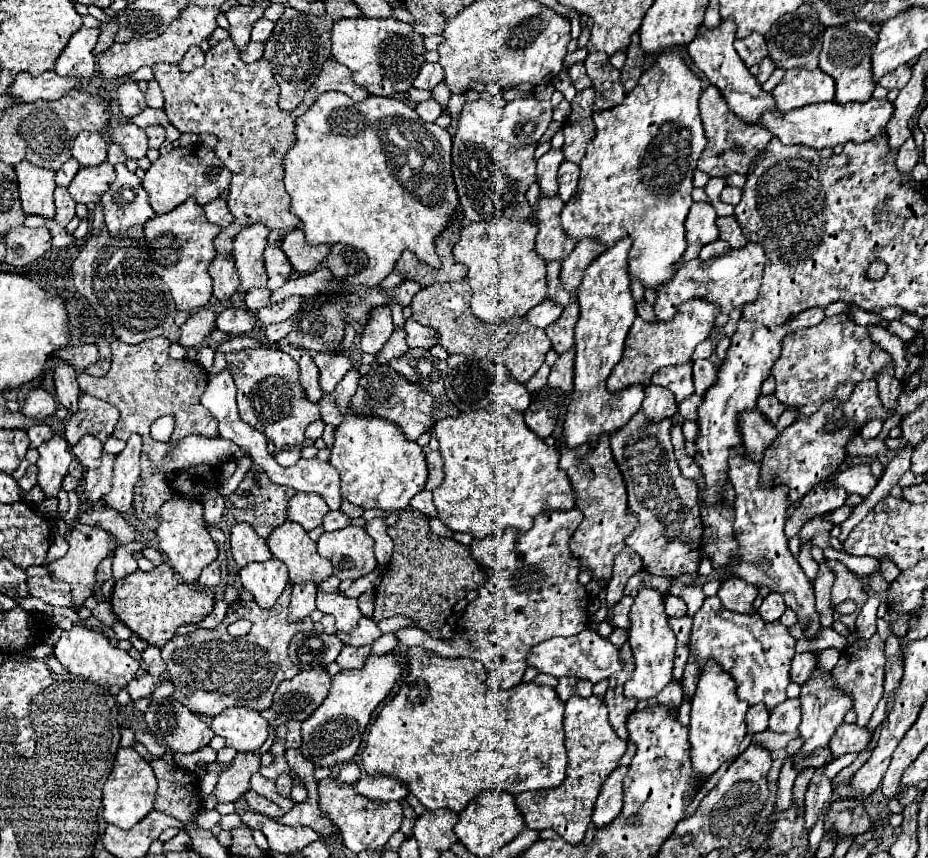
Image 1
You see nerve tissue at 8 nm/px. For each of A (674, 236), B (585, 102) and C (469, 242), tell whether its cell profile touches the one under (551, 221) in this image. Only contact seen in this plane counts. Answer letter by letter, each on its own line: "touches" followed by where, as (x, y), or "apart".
A: touches (563, 227)
B: apart
C: touches (534, 244)

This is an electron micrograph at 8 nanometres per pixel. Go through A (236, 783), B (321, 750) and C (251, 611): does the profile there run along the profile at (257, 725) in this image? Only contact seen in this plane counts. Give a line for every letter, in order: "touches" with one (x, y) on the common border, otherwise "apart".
A: touches (247, 751)
B: apart
C: touches (237, 706)

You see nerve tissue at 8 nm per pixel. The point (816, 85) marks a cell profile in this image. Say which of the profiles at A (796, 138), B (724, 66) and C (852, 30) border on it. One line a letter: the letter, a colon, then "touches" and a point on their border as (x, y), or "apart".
A: touches (805, 105)
B: touches (774, 102)
C: touches (831, 78)

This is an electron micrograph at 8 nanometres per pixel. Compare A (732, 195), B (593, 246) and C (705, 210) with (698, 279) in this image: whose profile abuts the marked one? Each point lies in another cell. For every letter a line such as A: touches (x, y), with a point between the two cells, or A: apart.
A: apart
B: apart
C: touches (687, 260)

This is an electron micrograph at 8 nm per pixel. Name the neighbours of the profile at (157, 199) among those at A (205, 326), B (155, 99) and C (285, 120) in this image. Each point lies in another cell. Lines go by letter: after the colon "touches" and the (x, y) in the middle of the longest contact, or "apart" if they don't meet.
A: apart
B: apart
C: touches (225, 166)

